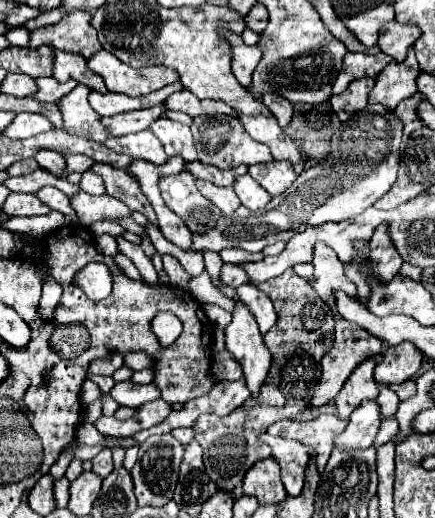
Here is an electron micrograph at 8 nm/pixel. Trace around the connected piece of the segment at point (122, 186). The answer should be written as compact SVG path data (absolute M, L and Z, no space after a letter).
M96 164L92 170L98 172L106 180L108 196L122 200L130 210L136 210L136 212L146 214L148 218L154 218L154 210L148 204L148 198L142 194L140 184L136 184L132 176L128 176L124 170L114 168L110 164Z

